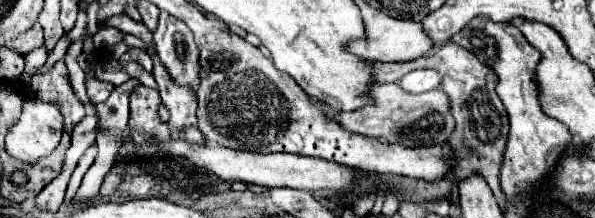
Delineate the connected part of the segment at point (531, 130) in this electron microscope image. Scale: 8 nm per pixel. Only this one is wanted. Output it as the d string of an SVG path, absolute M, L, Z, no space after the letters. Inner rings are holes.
M501 25L503 31L467 31L467 35L455 35L453 43L469 49L499 77L497 95L509 115L509 137L501 165L501 187L507 197L513 199L517 193L531 193L537 185L543 183L543 179L549 175L549 169L555 167L557 157L561 155L571 137L565 125L541 111L535 83L535 65L541 59L539 51L529 45L529 41L515 25Z

